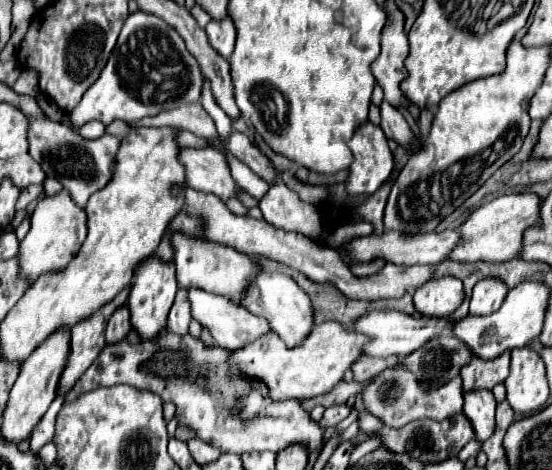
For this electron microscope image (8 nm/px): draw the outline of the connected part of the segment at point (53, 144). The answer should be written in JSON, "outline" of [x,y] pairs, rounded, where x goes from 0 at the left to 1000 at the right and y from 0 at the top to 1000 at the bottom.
{"outline":[[[49,247],[49,260],[53,260],[53,277],[49,277],[53,328],[74,349],[78,366],[89,379],[107,383],[129,409],[132,426],[143,438],[154,438],[161,417],[168,409],[183,404],[183,396],[190,396],[197,387],[201,353],[205,353],[208,328],[216,319],[216,298],[205,294],[201,285],[190,285],[176,298],[158,298],[158,294],[143,289],[139,281],[132,281],[125,268],[85,255],[85,251]]]}

